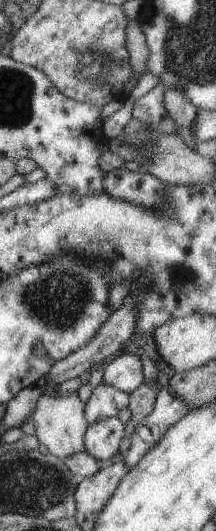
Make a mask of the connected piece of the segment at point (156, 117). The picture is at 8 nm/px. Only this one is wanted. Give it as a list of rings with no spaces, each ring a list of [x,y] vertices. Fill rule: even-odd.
[[[160,82],[152,90],[133,101],[131,118],[148,126],[150,130],[153,130],[166,117],[170,116],[163,108],[163,88]]]

